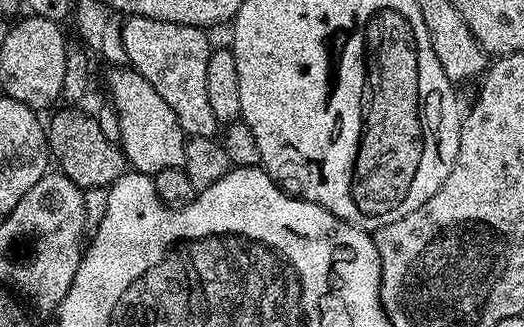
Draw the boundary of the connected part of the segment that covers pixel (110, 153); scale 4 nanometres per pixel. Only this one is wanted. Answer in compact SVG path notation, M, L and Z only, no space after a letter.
M71 105L64 108L64 111L59 111L52 117L51 123L49 119L45 127L52 160L58 163L58 170L63 175L84 190L109 187L126 170L127 162L122 150L101 133L101 125L94 114L86 115L83 111L75 111L79 109Z

